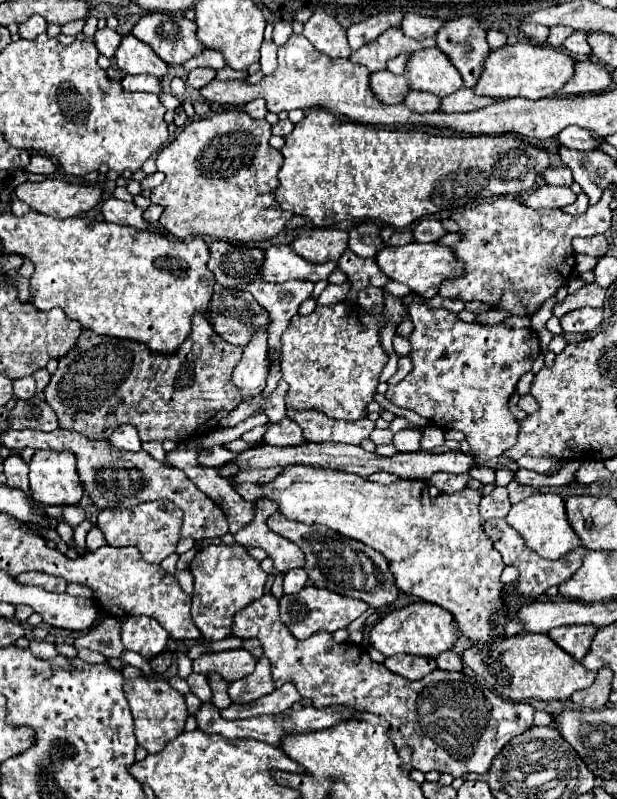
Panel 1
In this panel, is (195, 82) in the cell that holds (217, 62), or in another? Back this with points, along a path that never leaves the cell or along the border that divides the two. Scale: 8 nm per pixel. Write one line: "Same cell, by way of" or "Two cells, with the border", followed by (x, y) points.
Two cells, with the border (189, 73), (192, 70), (201, 67), (211, 68), (212, 70), (217, 71)

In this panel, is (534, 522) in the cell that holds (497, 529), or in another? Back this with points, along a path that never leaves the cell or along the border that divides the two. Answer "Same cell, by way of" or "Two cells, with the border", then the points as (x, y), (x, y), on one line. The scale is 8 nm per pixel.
Two cells, with the border (505, 519), (516, 532), (520, 533), (528, 548), (531, 548), (534, 552), (548, 560), (559, 560), (570, 552), (583, 547)

